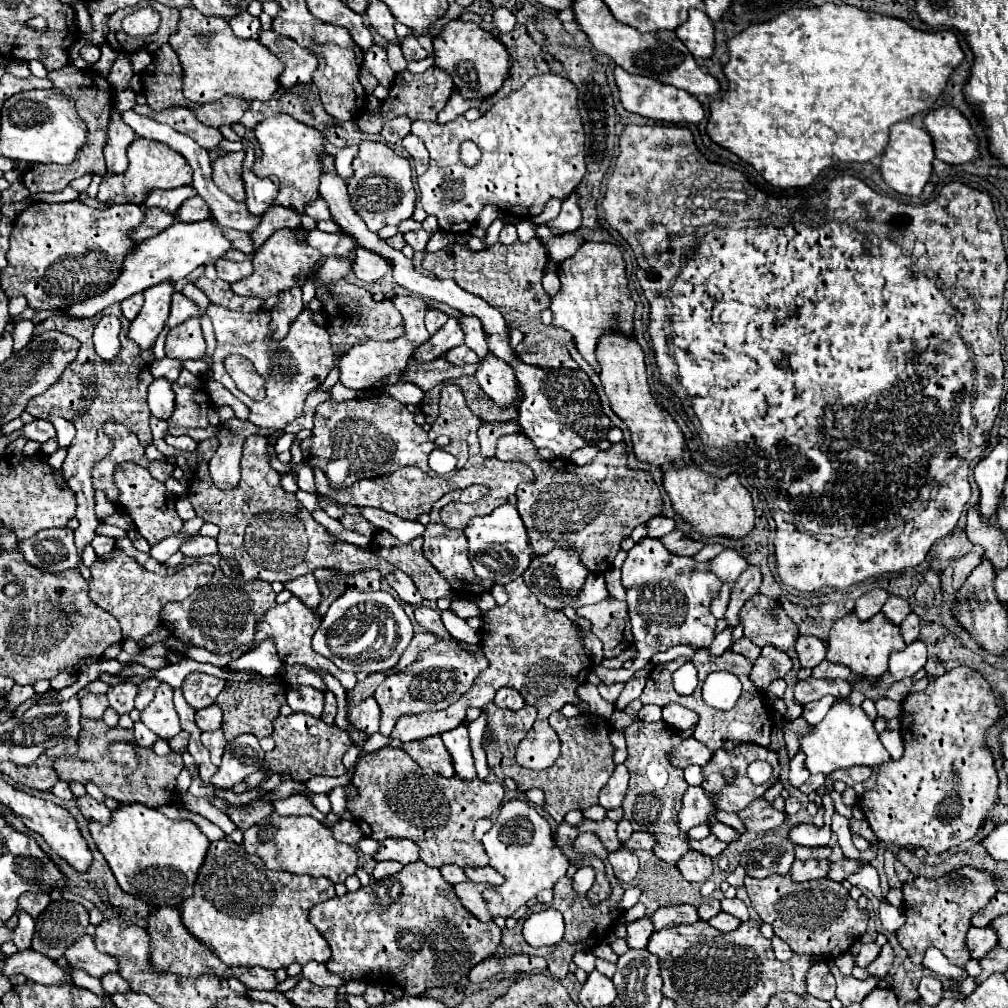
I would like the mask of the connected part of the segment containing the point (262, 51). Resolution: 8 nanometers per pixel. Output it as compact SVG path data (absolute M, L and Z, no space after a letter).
M184 7L180 11L178 33L168 41L176 51L182 65L182 93L194 103L212 103L224 95L248 99L248 101L268 101L280 87L280 71L284 71L282 61L268 51L260 41L238 39L228 21L222 17L204 17L194 7Z

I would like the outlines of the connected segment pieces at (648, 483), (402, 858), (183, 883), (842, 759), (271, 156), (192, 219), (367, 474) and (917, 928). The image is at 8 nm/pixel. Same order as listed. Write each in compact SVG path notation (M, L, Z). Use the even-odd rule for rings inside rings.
M506 435L498 441L496 449L496 459L500 461L522 461L534 469L534 483L522 485L516 495L518 495L518 513L524 521L524 527L528 531L528 543L532 547L534 557L536 555L546 555L554 547L564 547L568 551L576 551L584 567L588 567L590 573L604 573L612 567L612 561L616 553L620 551L622 539L630 537L632 531L638 525L644 525L650 521L650 517L656 517L662 513L662 495L652 481L652 475L646 471L632 471L626 467L626 445L624 443L614 443L610 449L600 451L592 463L588 465L574 465L568 459L554 459L554 461L544 461L536 447L522 435Z
M384 839L378 845L378 851L372 855L374 861L398 861L402 865L408 865L412 861L418 861L418 847L408 839Z
M132 803L112 811L108 825L88 821L88 829L118 885L132 897L150 907L174 907L192 895L192 885L210 845L208 837L192 821L172 821L156 809Z
M834 703L828 715L822 723L812 727L812 731L804 737L800 737L800 751L806 755L806 769L810 773L822 773L824 777L830 775L836 769L852 767L852 765L868 765L878 767L886 761L890 761L888 751L878 739L878 733L874 731L874 723L868 719L868 715L862 711L862 707L854 707L848 703Z
M274 115L260 121L252 129L252 137L260 143L262 155L254 161L252 171L258 177L278 177L280 191L274 205L294 209L296 213L304 211L304 205L318 197L318 183L320 183L320 163L318 153L324 149L326 139L320 131L296 121L290 115Z
M198 195L192 199L186 199L184 207L180 207L180 211L176 211L176 215L174 215L174 219L182 221L182 223L196 223L196 221L204 221L208 217L210 217L208 205Z
M386 395L350 399L344 403L320 403L314 413L312 437L302 441L304 463L322 469L334 489L350 487L358 479L374 479L406 465L436 475L428 467L428 455L436 447L438 445L428 439L428 433L414 423L414 415L408 407Z
M960 867L952 871L952 875L946 875L942 879L914 877L912 881L904 883L902 893L904 893L902 911L906 923L902 929L896 931L896 937L900 945L908 951L910 961L914 965L920 965L928 947L940 949L942 955L958 967L970 961L970 953L966 947L966 931L972 927L970 925L972 915L982 907L986 907L988 901L996 895L996 883L992 875L986 875L984 871L972 867Z

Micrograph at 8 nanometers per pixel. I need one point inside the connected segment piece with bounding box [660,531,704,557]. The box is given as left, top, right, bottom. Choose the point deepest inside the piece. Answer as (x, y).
(676, 542)

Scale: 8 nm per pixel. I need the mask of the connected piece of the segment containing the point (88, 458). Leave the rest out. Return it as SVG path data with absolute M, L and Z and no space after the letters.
M98 313L92 319L62 319L60 315L52 315L46 321L38 323L34 327L34 333L32 333L32 337L36 337L44 331L56 329L60 333L72 335L72 337L82 341L80 355L64 369L64 375L52 387L48 387L42 395L30 399L28 405L26 405L26 411L32 417L38 417L40 413L52 413L52 415L58 415L58 417L72 421L74 427L76 427L76 437L74 437L74 441L70 445L70 453L66 455L66 461L62 465L62 475L64 475L68 487L72 489L72 493L76 495L76 505L78 505L76 519L80 521L80 527L74 531L74 536L80 557L84 545L88 545L96 537L94 531L98 527L98 519L96 519L96 513L94 513L90 471L92 471L96 461L104 459L110 453L110 447L112 447L112 441L104 435L104 423L108 423L110 419L116 419L118 423L128 425L136 433L140 443L144 443L144 447L152 443L146 391L148 391L150 383L154 381L154 377L150 375L148 363L140 357L138 345L126 337L126 331L128 331L128 325L130 325L128 319L120 321L120 325L122 325L122 329L120 329L122 347L120 347L118 357L114 357L112 361L104 361L96 355L94 345L92 345L92 331L94 331L94 327L96 327L96 323L102 315L104 313Z

